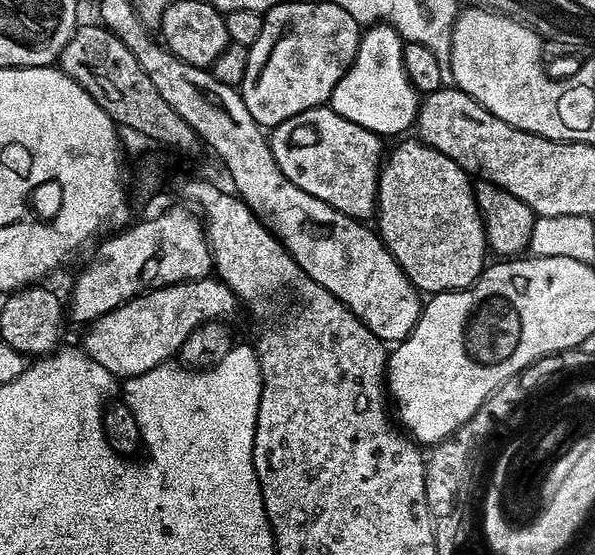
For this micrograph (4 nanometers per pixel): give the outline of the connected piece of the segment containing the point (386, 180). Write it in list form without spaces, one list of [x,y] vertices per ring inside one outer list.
[[[418,138],[403,140],[399,141],[401,144],[393,152],[391,149],[387,153],[380,170],[374,217],[379,238],[390,254],[394,254],[406,278],[410,278],[412,285],[421,293],[456,292],[460,288],[468,288],[480,279],[489,259],[487,256],[490,256],[473,181],[469,173],[458,166],[458,162],[446,158],[446,154],[434,150],[429,144]]]

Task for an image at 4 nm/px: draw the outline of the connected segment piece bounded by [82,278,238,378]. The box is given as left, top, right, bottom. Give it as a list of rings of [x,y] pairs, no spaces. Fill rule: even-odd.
[[[219,278],[187,280],[181,284],[168,284],[165,288],[153,288],[91,321],[82,348],[91,360],[98,362],[98,366],[106,366],[114,378],[141,376],[159,364],[169,363],[179,353],[186,338],[203,324],[227,321],[227,316],[235,314],[236,304],[236,293]]]

